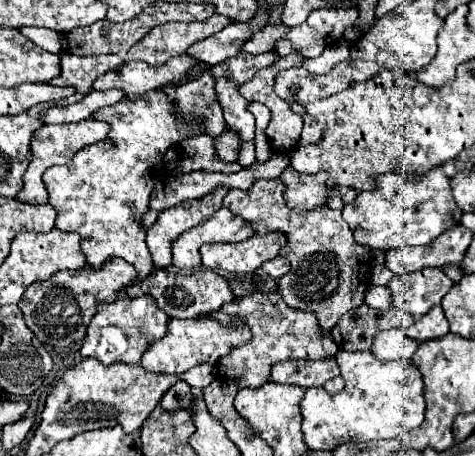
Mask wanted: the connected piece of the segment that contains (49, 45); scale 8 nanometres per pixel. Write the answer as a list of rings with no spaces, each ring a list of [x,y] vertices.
[[[21,27],[19,31],[25,37],[29,37],[29,40],[33,41],[35,45],[46,51],[51,53],[61,53],[63,51],[65,41],[63,41],[61,33],[57,31],[45,27],[43,29],[39,29],[39,27]]]

